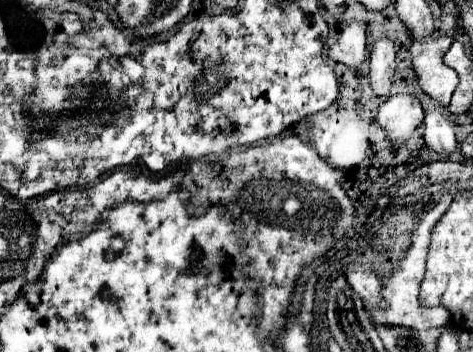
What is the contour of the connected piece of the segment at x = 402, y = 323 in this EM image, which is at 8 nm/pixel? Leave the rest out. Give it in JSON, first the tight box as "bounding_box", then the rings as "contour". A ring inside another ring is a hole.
{"bounding_box":[368,195,452,331],"contour":[[[444,195],[438,205],[432,205],[432,207],[424,209],[418,215],[418,227],[412,233],[410,249],[404,253],[404,257],[398,263],[398,269],[392,273],[392,277],[382,279],[382,285],[384,285],[382,297],[388,303],[388,307],[384,311],[368,309],[372,323],[376,323],[376,325],[380,325],[380,323],[382,325],[398,325],[398,327],[408,327],[408,329],[412,327],[416,331],[432,329],[432,327],[442,327],[442,325],[450,323],[450,311],[448,309],[444,309],[444,307],[430,307],[430,309],[426,309],[426,307],[420,307],[420,303],[418,303],[418,287],[420,287],[422,277],[424,277],[424,261],[426,261],[428,245],[430,245],[430,231],[434,227],[434,221],[438,221],[442,217],[442,213],[448,209],[450,201],[452,201],[450,195]]]}

